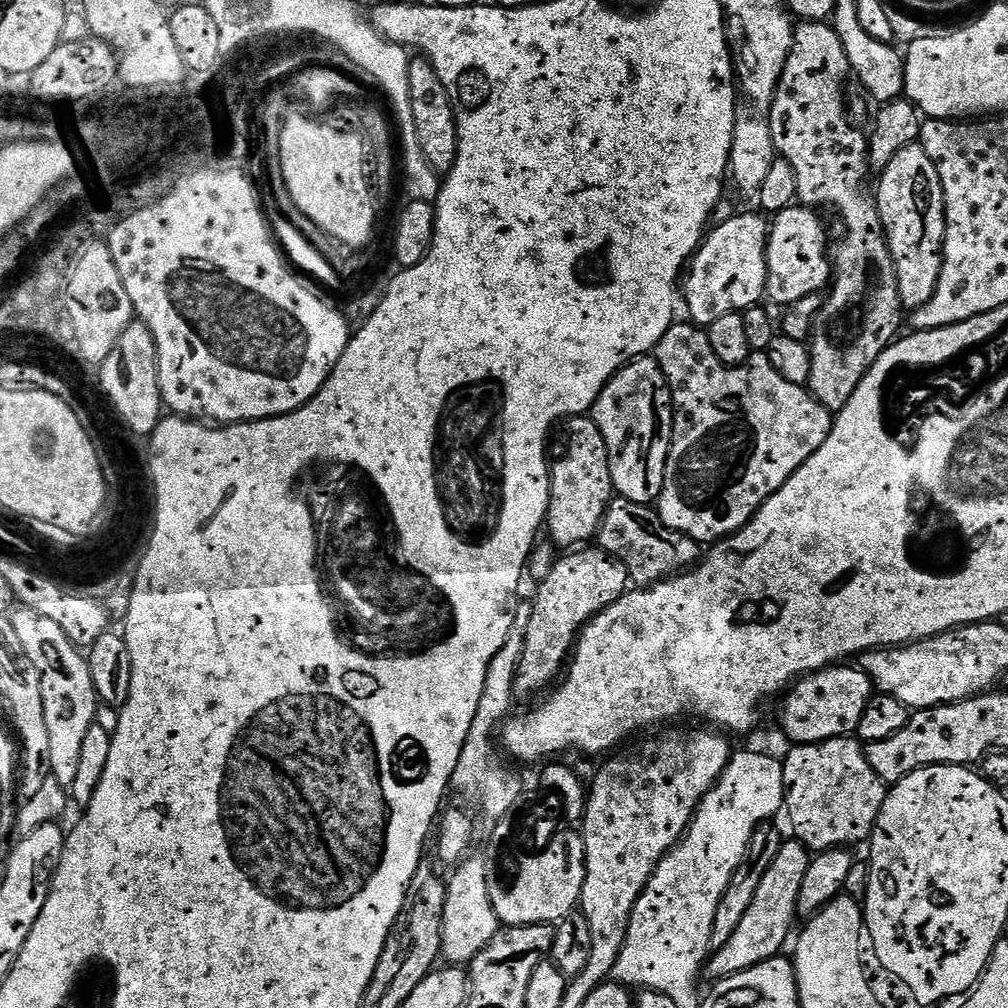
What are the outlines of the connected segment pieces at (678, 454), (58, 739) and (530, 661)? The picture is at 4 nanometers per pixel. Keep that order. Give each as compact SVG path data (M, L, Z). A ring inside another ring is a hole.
M674 322L662 334L662 338L654 349L654 358L662 370L662 374L668 383L668 389L672 391L672 445L668 451L668 461L666 462L666 474L664 475L664 485L662 494L658 501L658 511L662 522L670 530L678 530L690 538L694 538L701 546L711 546L718 540L724 540L727 536L732 536L740 532L756 516L758 509L771 498L794 473L826 442L826 438L832 429L834 419L833 413L828 411L826 405L822 405L815 399L805 385L794 385L779 373L778 369L771 362L768 354L753 352L744 364L729 366L724 364L714 354L714 346L710 346L710 338L703 327L691 322Z
M20 606L11 613L10 619L18 642L22 642L22 650L26 650L30 662L34 662L34 670L38 670L42 682L42 710L46 710L46 731L50 734L48 766L51 779L57 780L65 790L71 789L78 775L78 757L82 754L86 730L96 723L98 697L94 678L90 678L90 666L85 653L72 644L50 618Z
M584 546L557 559L554 570L539 581L536 600L531 601L530 626L526 630L526 642L514 682L514 690L521 701L531 696L539 697L561 679L584 625L623 596L629 584L624 563L602 547Z

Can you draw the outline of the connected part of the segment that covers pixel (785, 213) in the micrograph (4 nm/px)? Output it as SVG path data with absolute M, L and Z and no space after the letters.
M803 206L783 208L775 213L768 234L767 299L789 306L829 287L834 276L834 264L830 252L828 256L828 232L820 216L819 211Z

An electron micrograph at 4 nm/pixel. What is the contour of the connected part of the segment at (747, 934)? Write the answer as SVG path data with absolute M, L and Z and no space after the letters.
M788 838L783 841L777 857L766 870L765 877L762 878L761 885L754 894L753 904L743 915L741 924L724 946L711 953L706 964L706 972L707 975L713 976L713 981L719 982L742 970L750 970L785 951L784 943L787 942L788 935L790 935L789 940L793 935L792 923L798 920L799 890L812 859L809 849L805 848L799 840Z

